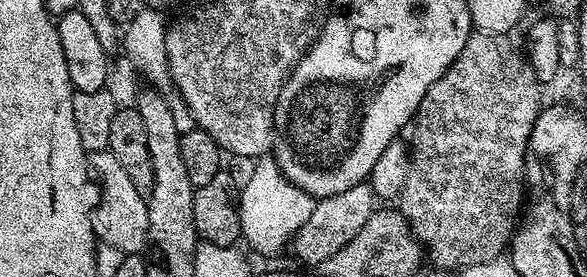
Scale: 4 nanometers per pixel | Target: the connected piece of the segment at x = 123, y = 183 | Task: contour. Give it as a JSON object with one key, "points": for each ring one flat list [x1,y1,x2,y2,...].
{"points":[[95,150,88,155,89,169,97,183,99,205,93,209,93,235,102,246,119,248,123,255,146,253,149,244,149,204,131,185,127,172,110,150]]}

